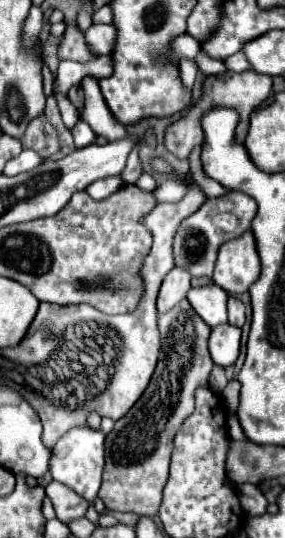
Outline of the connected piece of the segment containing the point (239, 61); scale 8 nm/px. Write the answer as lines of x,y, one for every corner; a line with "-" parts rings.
242,51
235,53
225,60
225,65
229,71
243,72
251,69
251,65

